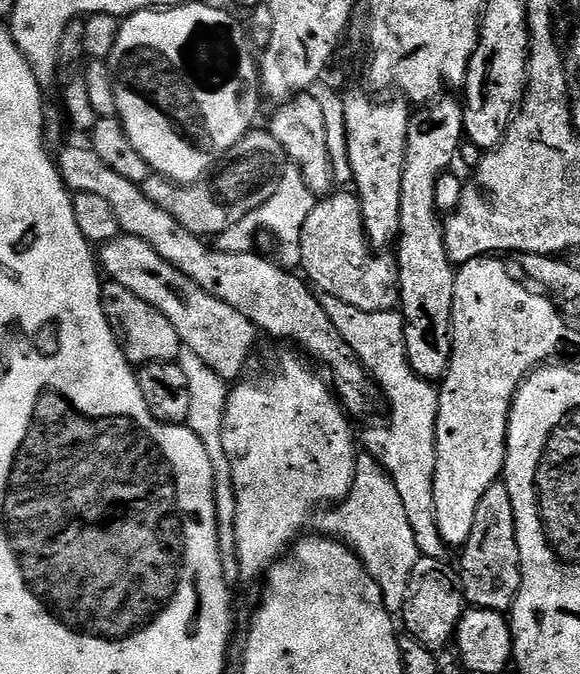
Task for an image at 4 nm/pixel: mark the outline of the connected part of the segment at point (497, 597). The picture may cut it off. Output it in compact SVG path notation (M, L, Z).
M503 482L492 484L490 490L482 494L478 510L474 510L470 538L459 556L458 575L465 601L474 608L507 613L514 606L522 586L522 562L518 554L514 506L510 506L510 492Z

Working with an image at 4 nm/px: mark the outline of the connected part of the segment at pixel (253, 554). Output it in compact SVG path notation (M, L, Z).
M296 356L282 357L273 372L257 380L241 379L235 385L237 388L228 393L222 422L222 450L228 456L232 487L236 489L236 553L244 582L259 581L301 539L312 508L319 504L339 504L348 496L354 482L358 440L352 437L349 417L325 377L323 380L318 373L311 372L309 365Z

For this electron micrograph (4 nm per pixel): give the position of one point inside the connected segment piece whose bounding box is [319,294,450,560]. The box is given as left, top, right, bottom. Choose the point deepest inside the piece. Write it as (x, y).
(406, 448)

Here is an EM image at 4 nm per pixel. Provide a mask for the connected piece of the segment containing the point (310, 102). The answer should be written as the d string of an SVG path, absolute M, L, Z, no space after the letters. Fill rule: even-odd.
M301 94L283 101L272 116L270 131L278 138L285 157L300 170L306 186L315 194L328 194L333 191L334 177L332 163L326 146L326 118L322 118L322 106L310 94Z

